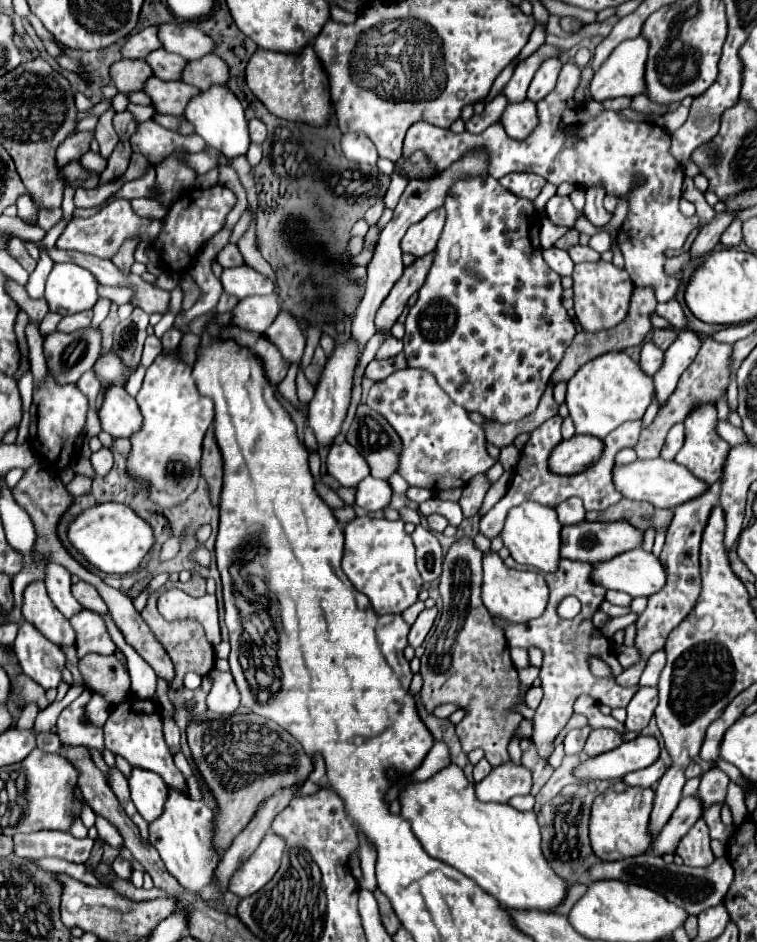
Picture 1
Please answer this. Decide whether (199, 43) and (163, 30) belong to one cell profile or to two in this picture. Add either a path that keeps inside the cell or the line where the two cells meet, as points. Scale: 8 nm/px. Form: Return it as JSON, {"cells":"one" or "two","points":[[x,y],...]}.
{"cells":"one","points":[[182,43]]}

